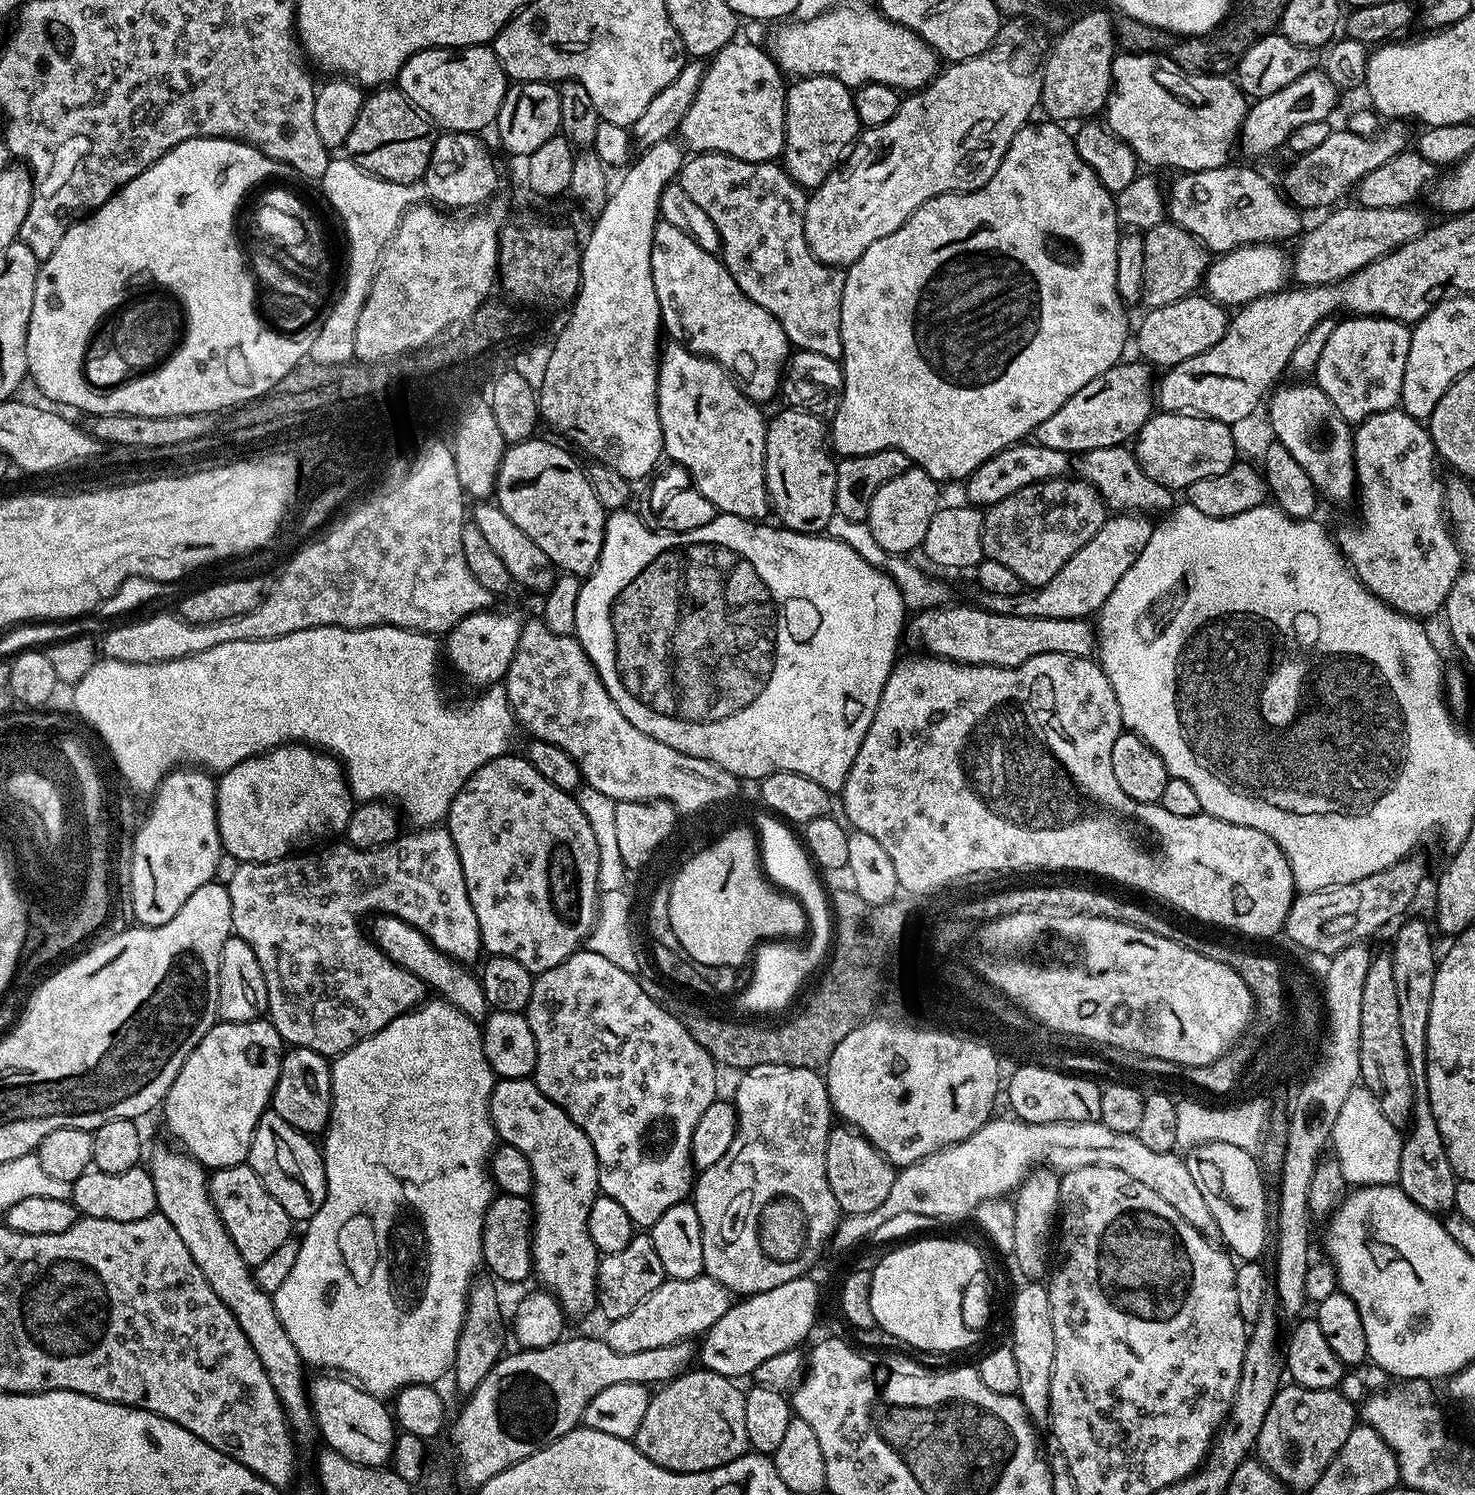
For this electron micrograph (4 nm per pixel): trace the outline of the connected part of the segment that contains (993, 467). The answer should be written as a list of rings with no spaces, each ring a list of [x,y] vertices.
[[[1035,442],[1013,444],[1011,448],[1004,448],[986,462],[982,462],[982,466],[978,466],[978,470],[974,470],[966,478],[966,485],[968,484],[967,503],[972,506],[997,504],[1002,502],[1002,498],[1031,484],[1041,484],[1047,480],[1059,480],[1067,477],[1069,475],[1068,467],[1071,464],[1073,470],[1076,471],[1073,473],[1087,484],[1091,484],[1113,513],[1153,514],[1152,512],[1164,511],[1167,513],[1173,507],[1173,489],[1154,482],[1154,478],[1150,478],[1146,474],[1146,470],[1142,470],[1136,453],[1131,447],[1099,448],[1071,456],[1062,450],[1043,448]]]

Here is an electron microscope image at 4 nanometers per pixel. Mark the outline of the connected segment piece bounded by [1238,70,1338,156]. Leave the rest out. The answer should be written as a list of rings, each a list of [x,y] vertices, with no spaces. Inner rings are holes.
[[[1323,70],[1307,72],[1278,94],[1259,97],[1249,107],[1242,135],[1238,140],[1238,152],[1244,156],[1268,156],[1275,148],[1283,149],[1288,143],[1288,136],[1298,126],[1306,126],[1306,122],[1328,120],[1336,108],[1338,89]]]

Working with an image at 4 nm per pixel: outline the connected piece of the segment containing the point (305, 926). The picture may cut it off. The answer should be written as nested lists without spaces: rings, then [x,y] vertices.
[[[424,826],[419,830],[412,830],[416,832],[408,832],[405,834],[397,835],[395,840],[390,840],[386,844],[380,845],[378,848],[353,848],[351,844],[347,842],[341,842],[341,844],[336,844],[333,848],[324,848],[320,853],[315,856],[314,853],[308,852],[305,856],[300,856],[301,854],[293,854],[290,856],[283,856],[281,860],[271,860],[270,862],[258,862],[257,864],[245,864],[243,862],[237,863],[235,865],[236,869],[232,872],[232,877],[226,880],[226,887],[228,893],[230,894],[230,906],[232,907],[232,930],[235,935],[240,936],[243,940],[248,943],[250,950],[254,950],[254,955],[258,957],[258,966],[262,966],[262,974],[266,978],[266,994],[268,995],[268,1011],[266,1013],[267,1019],[272,1021],[274,1030],[278,1030],[281,1041],[285,1045],[294,1048],[309,1048],[314,1050],[318,1054],[322,1054],[325,1058],[335,1058],[342,1055],[346,1050],[350,1050],[358,1042],[362,1042],[366,1038],[370,1038],[374,1034],[378,1034],[378,1030],[382,1030],[390,1022],[394,1022],[394,1018],[398,1018],[403,1012],[411,1012],[413,1008],[417,1007],[425,999],[424,992],[426,993],[426,985],[421,982],[421,980],[414,974],[407,972],[405,968],[399,968],[393,960],[388,956],[384,955],[375,944],[372,943],[371,939],[360,929],[360,924],[356,919],[359,916],[364,916],[367,912],[372,912],[371,914],[383,914],[385,916],[397,916],[402,918],[410,926],[417,928],[422,934],[426,934],[428,941],[432,943],[438,950],[442,950],[446,955],[452,960],[459,960],[460,963],[469,966],[475,965],[475,960],[479,961],[482,956],[482,945],[480,942],[480,931],[478,930],[478,918],[474,915],[474,906],[470,906],[470,894],[466,894],[466,878],[462,878],[462,864],[458,858],[458,850],[454,846],[454,842],[450,838],[447,827],[444,826]]]

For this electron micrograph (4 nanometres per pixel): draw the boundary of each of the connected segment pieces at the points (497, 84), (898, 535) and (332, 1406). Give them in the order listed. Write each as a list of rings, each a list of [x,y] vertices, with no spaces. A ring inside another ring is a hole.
[[[471,44],[469,48],[424,48],[415,52],[402,66],[398,87],[404,97],[419,108],[433,125],[449,132],[483,133],[483,128],[495,125],[496,115],[508,93],[510,81],[504,75],[495,51],[488,44]]]
[[[912,466],[898,478],[886,482],[874,494],[870,502],[868,519],[866,523],[870,526],[870,534],[878,541],[878,546],[889,554],[912,554],[921,547],[926,538],[926,529],[930,526],[930,518],[934,518],[936,509],[941,507],[940,500],[941,485],[930,478],[921,468]]]
[[[320,1374],[316,1381],[307,1385],[308,1403],[312,1405],[312,1419],[315,1427],[320,1428],[324,1440],[329,1449],[342,1454],[350,1462],[358,1462],[362,1466],[371,1468],[383,1468],[392,1459],[392,1448],[396,1445],[398,1435],[397,1425],[394,1423],[393,1413],[390,1411],[383,1399],[371,1396],[365,1388],[351,1379],[340,1374]]]

